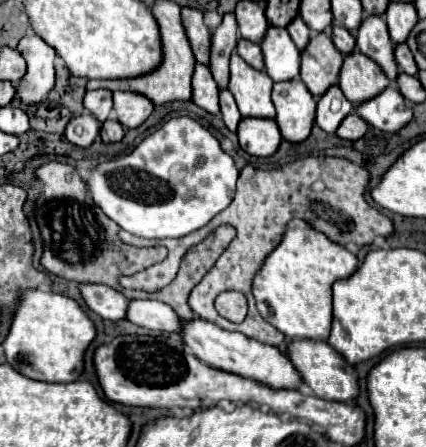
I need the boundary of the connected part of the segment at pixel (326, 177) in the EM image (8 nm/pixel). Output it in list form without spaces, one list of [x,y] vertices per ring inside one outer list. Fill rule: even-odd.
[[[305,157],[305,159],[297,159],[293,163],[287,163],[279,169],[267,169],[267,171],[257,169],[253,165],[245,165],[241,169],[241,175],[237,181],[235,199],[225,209],[225,213],[219,213],[213,221],[209,221],[209,225],[193,231],[191,235],[185,235],[181,239],[153,241],[153,239],[135,237],[127,231],[119,231],[121,241],[125,241],[127,245],[133,245],[133,247],[163,245],[169,251],[169,257],[163,263],[153,265],[151,269],[145,269],[145,271],[129,275],[129,277],[119,277],[119,283],[125,289],[143,289],[143,291],[159,291],[159,289],[167,287],[171,283],[171,279],[175,279],[179,265],[181,265],[181,259],[189,247],[201,243],[219,225],[233,225],[237,229],[237,237],[229,243],[225,253],[217,259],[217,263],[211,269],[211,273],[207,275],[207,279],[203,279],[191,291],[189,307],[193,309],[195,315],[199,315],[207,321],[213,321],[227,331],[239,331],[251,339],[279,347],[279,343],[285,339],[285,335],[281,335],[273,325],[269,325],[257,313],[255,299],[251,295],[253,275],[259,271],[263,259],[277,247],[287,223],[293,217],[305,219],[309,225],[313,225],[317,231],[325,233],[331,241],[335,241],[339,245],[345,245],[351,241],[355,245],[369,245],[377,235],[383,235],[383,237],[391,235],[393,223],[389,221],[389,217],[379,213],[375,207],[371,207],[363,199],[363,191],[365,191],[367,181],[369,181],[369,173],[365,167],[355,165],[347,159],[339,159],[339,157],[329,157],[329,165],[323,165],[321,157]],[[223,291],[241,291],[247,297],[249,313],[243,323],[235,325],[235,323],[223,319],[221,315],[217,315],[215,299]]]

